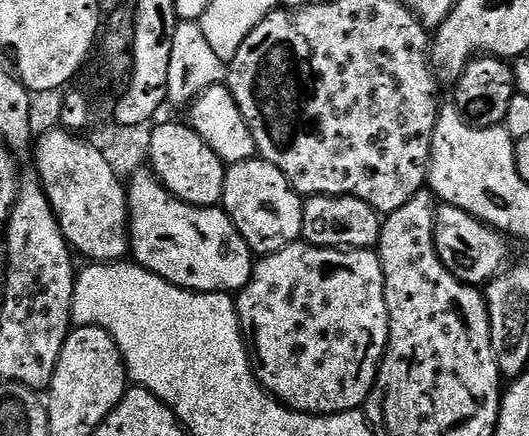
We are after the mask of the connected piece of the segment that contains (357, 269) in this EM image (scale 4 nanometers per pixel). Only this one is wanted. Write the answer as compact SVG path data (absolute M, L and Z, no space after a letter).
M304 242L292 244L283 250L271 253L270 256L260 257L254 263L253 273L247 282L247 286L236 293L235 299L237 301L237 315L241 318L241 335L245 337L245 347L249 350L249 363L253 365L253 373L256 374L257 381L261 383L266 392L276 396L286 408L291 408L294 412L308 412L310 416L331 416L334 412L351 412L360 409L364 405L365 399L369 397L373 389L373 383L377 377L377 368L381 365L381 359L385 357L385 347L389 341L389 315L387 314L387 298L385 297L385 279L381 269L381 260L376 251L367 248L316 248L314 244Z

